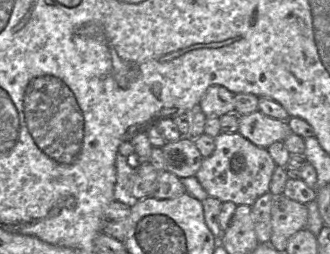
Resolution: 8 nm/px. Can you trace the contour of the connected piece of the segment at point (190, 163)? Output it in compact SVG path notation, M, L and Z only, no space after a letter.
M189 137L167 142L161 149L165 160L165 171L176 175L178 178L195 176L204 159L194 140Z

